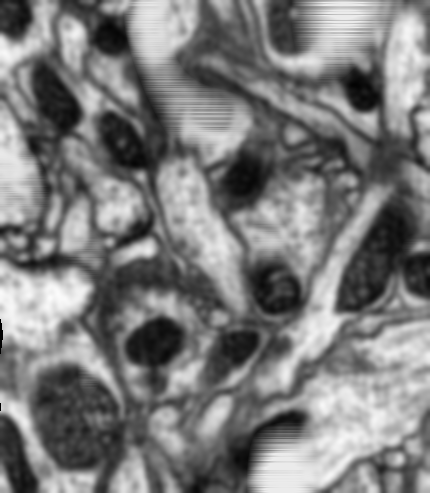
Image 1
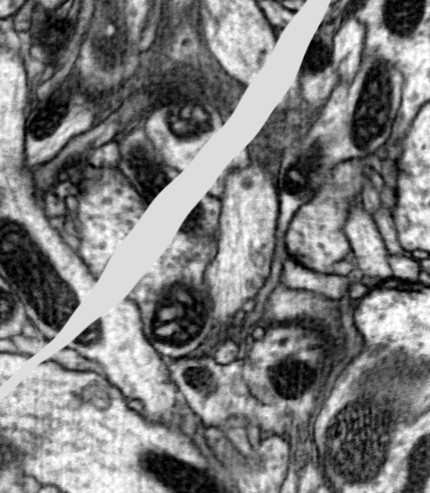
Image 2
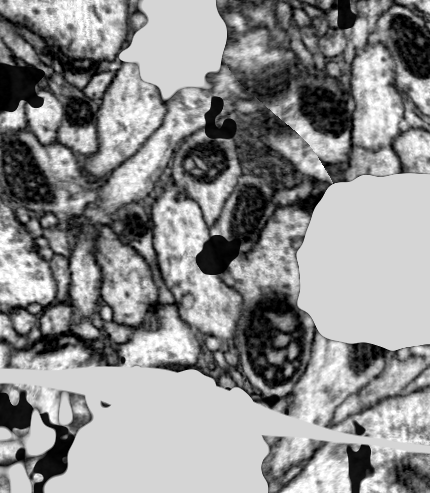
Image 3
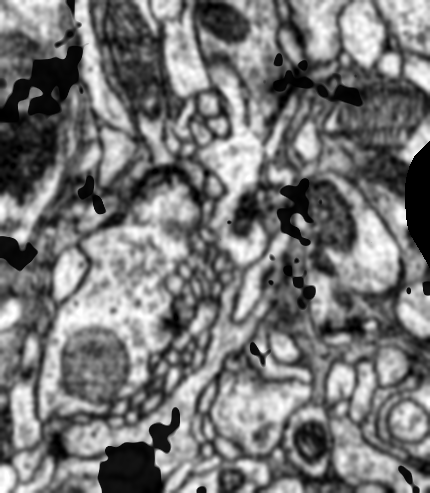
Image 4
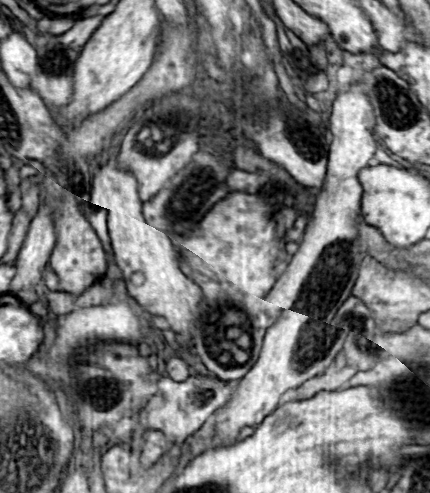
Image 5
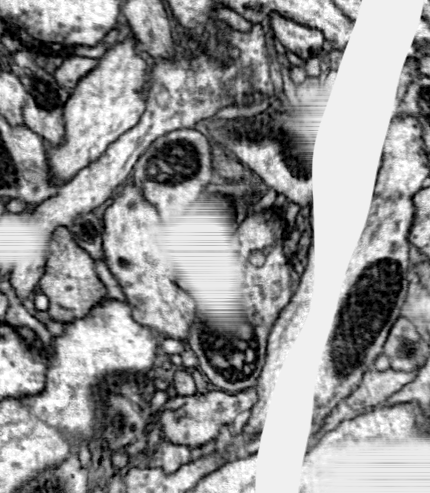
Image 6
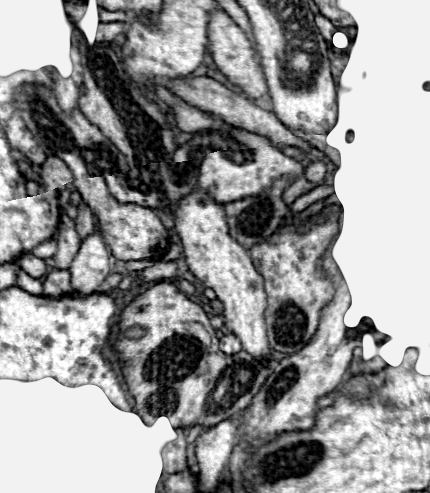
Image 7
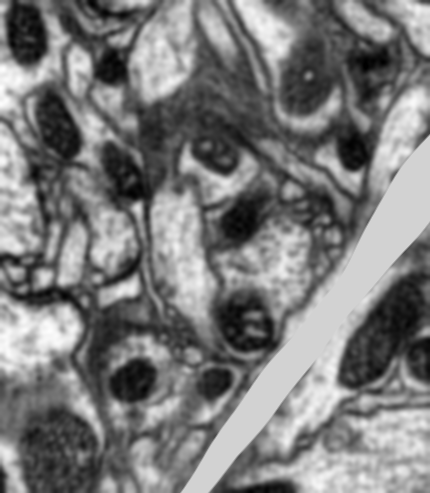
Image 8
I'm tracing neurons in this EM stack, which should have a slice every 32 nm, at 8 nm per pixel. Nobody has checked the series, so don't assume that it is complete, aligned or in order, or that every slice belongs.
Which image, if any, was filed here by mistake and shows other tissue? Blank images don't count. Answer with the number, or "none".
4

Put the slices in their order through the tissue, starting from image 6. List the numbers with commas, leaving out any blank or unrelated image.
6, 3, 5, 2, 8, 1, 7

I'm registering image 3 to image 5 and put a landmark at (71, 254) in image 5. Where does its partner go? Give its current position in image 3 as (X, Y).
(120, 287)

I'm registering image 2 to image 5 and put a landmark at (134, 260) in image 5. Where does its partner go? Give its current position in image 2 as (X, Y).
(256, 240)

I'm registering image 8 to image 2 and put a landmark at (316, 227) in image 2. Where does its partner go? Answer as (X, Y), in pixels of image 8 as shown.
(115, 233)

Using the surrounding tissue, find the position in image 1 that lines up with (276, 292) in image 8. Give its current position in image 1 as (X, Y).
(299, 248)

